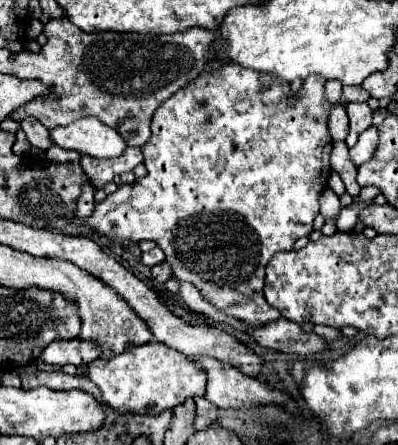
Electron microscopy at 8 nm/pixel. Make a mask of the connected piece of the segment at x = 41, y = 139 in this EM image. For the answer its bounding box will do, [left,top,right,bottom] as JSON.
[21,117,53,151]

